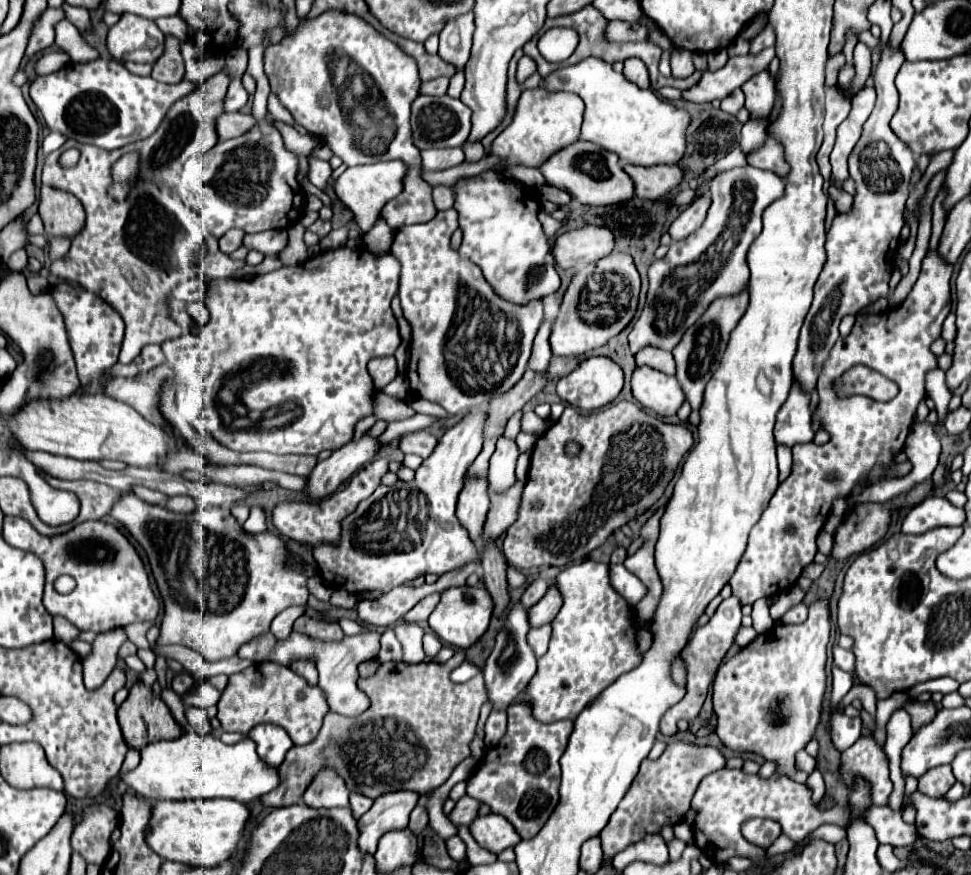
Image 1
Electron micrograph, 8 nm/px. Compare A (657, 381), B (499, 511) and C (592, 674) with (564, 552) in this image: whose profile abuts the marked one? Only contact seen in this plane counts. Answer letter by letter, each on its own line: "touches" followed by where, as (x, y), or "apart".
A: touches (657, 415)
B: touches (519, 507)
C: touches (577, 562)

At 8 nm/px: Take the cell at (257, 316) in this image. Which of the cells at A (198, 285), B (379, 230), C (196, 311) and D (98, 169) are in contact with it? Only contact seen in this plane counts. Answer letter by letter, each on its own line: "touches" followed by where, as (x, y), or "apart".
A: touches (206, 289)
B: touches (373, 251)
C: touches (208, 314)
D: touches (176, 338)

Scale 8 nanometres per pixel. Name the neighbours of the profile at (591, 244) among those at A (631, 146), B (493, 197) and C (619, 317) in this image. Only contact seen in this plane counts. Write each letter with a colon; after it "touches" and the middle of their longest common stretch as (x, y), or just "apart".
A: apart
B: touches (553, 261)
C: touches (594, 262)

